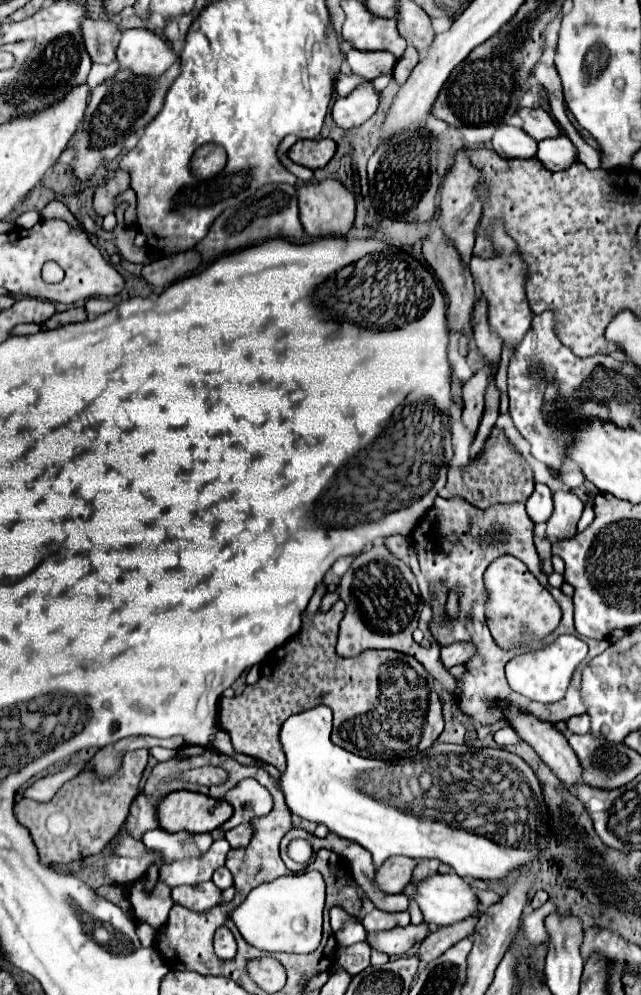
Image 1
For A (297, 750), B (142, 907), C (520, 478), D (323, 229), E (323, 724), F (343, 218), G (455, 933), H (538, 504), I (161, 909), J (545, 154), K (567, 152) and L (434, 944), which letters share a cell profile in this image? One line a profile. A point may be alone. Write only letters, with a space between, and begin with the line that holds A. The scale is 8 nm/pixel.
A E
B I
C
D F
G L
H
J K

